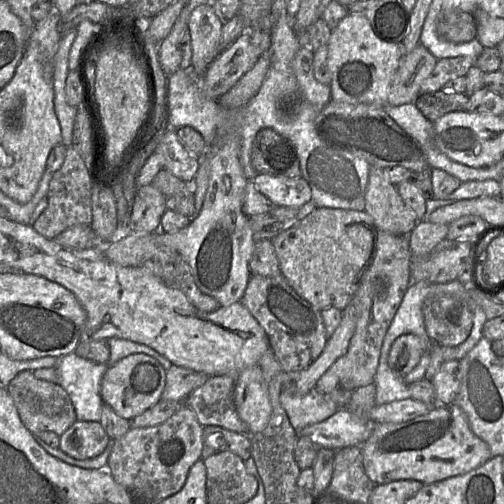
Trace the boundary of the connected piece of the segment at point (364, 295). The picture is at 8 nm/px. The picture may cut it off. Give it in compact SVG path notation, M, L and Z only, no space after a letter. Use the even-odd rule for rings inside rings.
M377 230L373 258L358 286L358 319L347 351L319 378L314 390L329 394L334 390L355 389L374 382L385 334L411 284L411 252L408 235Z

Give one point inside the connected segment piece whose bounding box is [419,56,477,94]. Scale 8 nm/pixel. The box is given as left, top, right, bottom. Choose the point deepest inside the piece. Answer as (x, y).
(446, 69)

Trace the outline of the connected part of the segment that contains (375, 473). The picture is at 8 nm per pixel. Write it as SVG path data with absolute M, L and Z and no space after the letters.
M434 402L431 410L422 416L401 423L375 423L369 438L362 444L364 470L375 485L396 480L417 480L424 485L453 476L466 474L483 464L492 456L489 445L471 430L466 415L455 405Z

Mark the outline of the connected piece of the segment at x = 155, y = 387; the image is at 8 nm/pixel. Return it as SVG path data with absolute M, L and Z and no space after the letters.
M131 354L108 368L101 381L101 398L119 416L129 421L156 404L162 397L166 384L166 370L154 358L142 354Z

